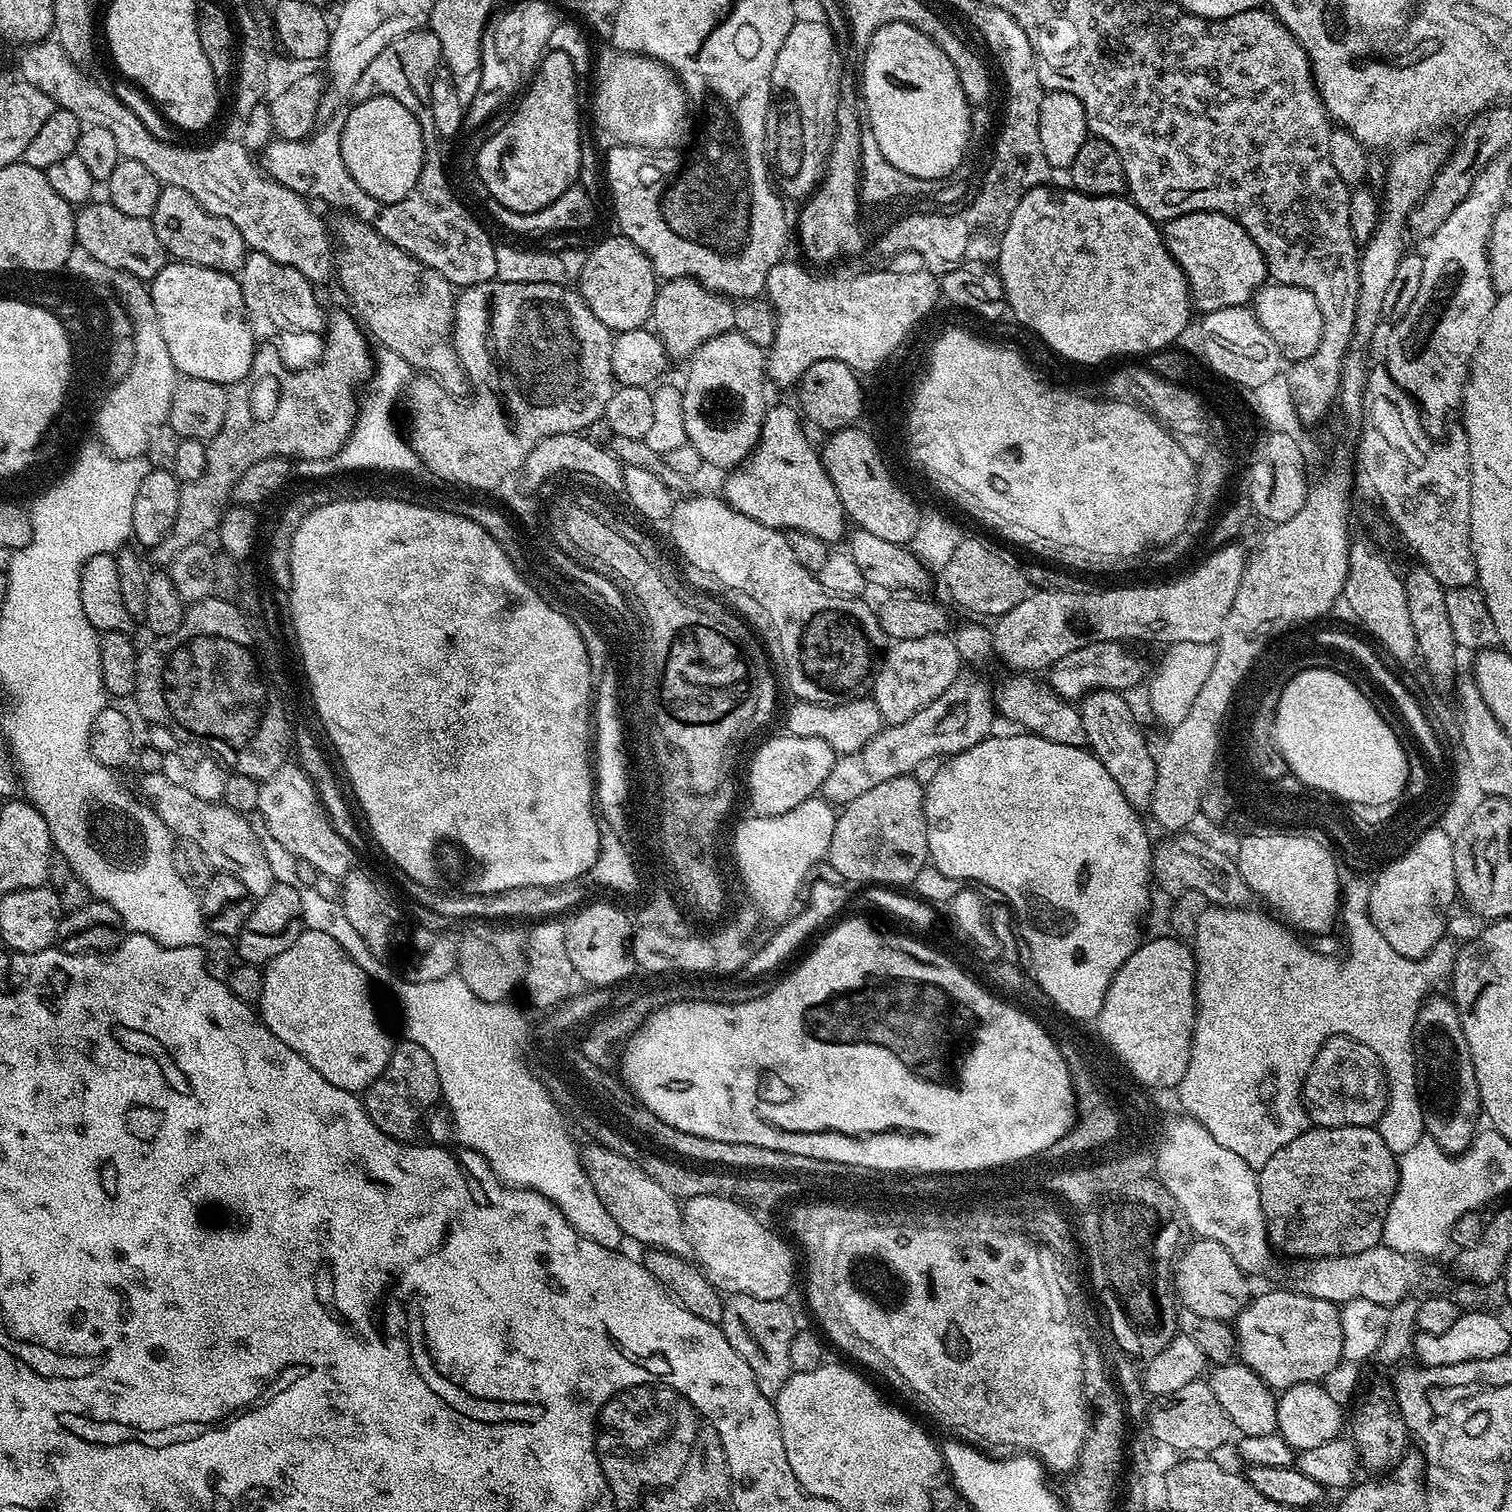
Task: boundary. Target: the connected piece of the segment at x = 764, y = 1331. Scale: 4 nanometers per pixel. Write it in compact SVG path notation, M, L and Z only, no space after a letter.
M741 1292L729 1295L723 1303L719 1326L726 1342L735 1350L744 1367L752 1371L761 1397L775 1398L793 1373L790 1344L798 1331L798 1324L791 1306L784 1300L763 1300Z

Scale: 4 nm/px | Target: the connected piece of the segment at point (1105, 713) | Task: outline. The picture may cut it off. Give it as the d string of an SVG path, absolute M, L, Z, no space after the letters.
M1100 688L1079 701L1078 711L1092 755L1098 757L1106 770L1110 770L1110 778L1118 782L1133 808L1144 810L1144 807L1149 807L1156 782L1156 756L1148 749L1148 740L1140 724L1122 697L1119 691Z

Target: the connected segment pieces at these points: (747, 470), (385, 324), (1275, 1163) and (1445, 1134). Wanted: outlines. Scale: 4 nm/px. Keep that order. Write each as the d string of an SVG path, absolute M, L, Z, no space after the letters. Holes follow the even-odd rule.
M784 404L778 405L777 408L769 407L767 409L766 415L764 417L764 426L762 428L762 434L760 435L760 443L756 445L755 454L750 456L748 458L748 460L746 460L743 464L739 465L739 467L737 467L735 470L729 471L727 473L728 481L726 481L724 484L724 492L722 491L722 496L723 496L723 499L727 502L727 504L732 507L732 509L734 509L736 512L741 512L742 514L746 514L746 518L754 518L758 522L762 522L763 524L765 524L766 526L770 526L771 528L778 528L781 530L791 530L793 532L812 532L814 534L814 538L818 538L819 540L823 540L825 544L832 546L832 545L835 545L834 544L835 540L842 539L842 541L843 541L845 539L845 536L846 536L846 531L844 532L844 524L846 525L846 517L844 515L844 507L842 506L842 502L838 498L838 490L834 490L832 487L828 486L828 485L830 485L830 474L826 474L825 472L823 472L824 464L823 464L823 462L821 462L821 460L818 459L817 445L814 446L811 444L810 441L808 441L808 436L806 433L804 433L804 428L802 425L800 425L800 422L802 423L802 416L801 416L801 413L799 411L797 411L797 409L795 407L793 407L793 409L787 408L787 406ZM816 472L817 472L817 476L819 474L818 478L821 480L821 484L824 486L828 486L828 487L825 487L825 492L820 492L817 494L817 496L816 496Z
M344 214L341 217L335 228L332 228L336 247L334 276L335 279L340 279L341 290L348 295L355 315L370 333L371 339L375 343L377 340L378 343L384 344L380 346L387 351L398 354L407 362L409 369L438 381L445 392L466 390L464 368L460 365L456 345L452 343L452 315L456 309L457 297L454 286L445 276L438 274L418 258L406 254L401 247L382 239L368 223L351 214Z
M1347 1124L1337 1128L1321 1128L1312 1126L1303 1129L1299 1136L1292 1141L1282 1145L1266 1164L1258 1171L1262 1174L1262 1179L1258 1183L1260 1202L1264 1201L1264 1196L1304 1196L1304 1204L1324 1204L1324 1232L1327 1235L1355 1235L1355 1236L1376 1236L1383 1239L1385 1215L1388 1212L1389 1202L1396 1192L1397 1179L1400 1177L1399 1161L1397 1155L1386 1146L1385 1139L1382 1138L1379 1129L1367 1124Z
M1429 999L1420 1007L1413 1028L1416 1049L1416 1083L1420 1085L1420 1104L1424 1108L1426 1135L1449 1154L1459 1154L1471 1146L1478 1131L1476 1119L1481 1119L1480 1087L1466 1046L1460 1015L1451 999Z

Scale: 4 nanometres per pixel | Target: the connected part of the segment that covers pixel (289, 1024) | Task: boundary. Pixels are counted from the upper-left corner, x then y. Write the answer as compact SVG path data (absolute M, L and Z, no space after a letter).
M317 930L301 933L289 948L282 949L268 965L263 965L258 1001L260 1022L268 1027L274 1038L278 1038L278 1042L286 1042L290 1050L306 1058L326 1082L347 1092L363 1093L382 1074L394 1047L394 1040L388 1037L376 1013L376 1004L372 1001L373 985L368 975L348 957L345 945Z

